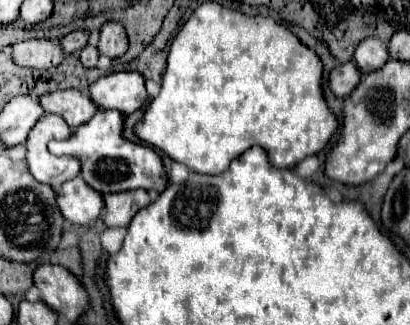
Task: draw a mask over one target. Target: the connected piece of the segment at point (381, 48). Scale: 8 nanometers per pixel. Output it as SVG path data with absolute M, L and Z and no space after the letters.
M367 38L363 40L355 52L353 52L355 64L359 68L361 74L379 70L385 62L387 62L387 44L383 40L375 40L375 38Z

